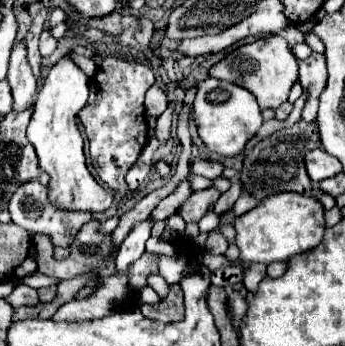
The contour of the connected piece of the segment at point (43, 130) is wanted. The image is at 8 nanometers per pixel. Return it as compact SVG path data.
M57 61L39 89L35 111L27 127L27 139L37 151L39 169L49 175L49 199L59 211L87 211L99 215L113 203L113 193L105 191L89 173L83 155L83 137L77 127L77 113L85 107L89 95L89 77L71 61Z

